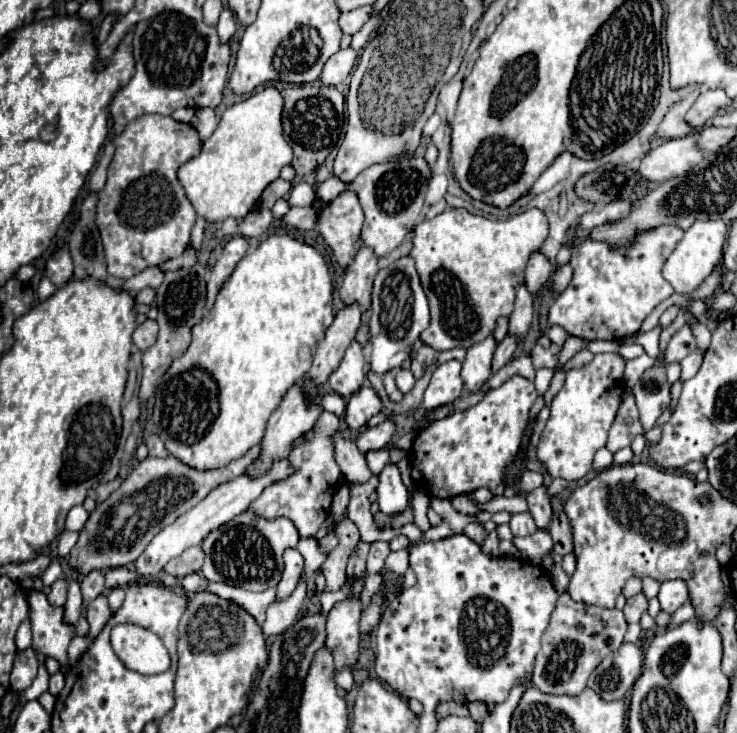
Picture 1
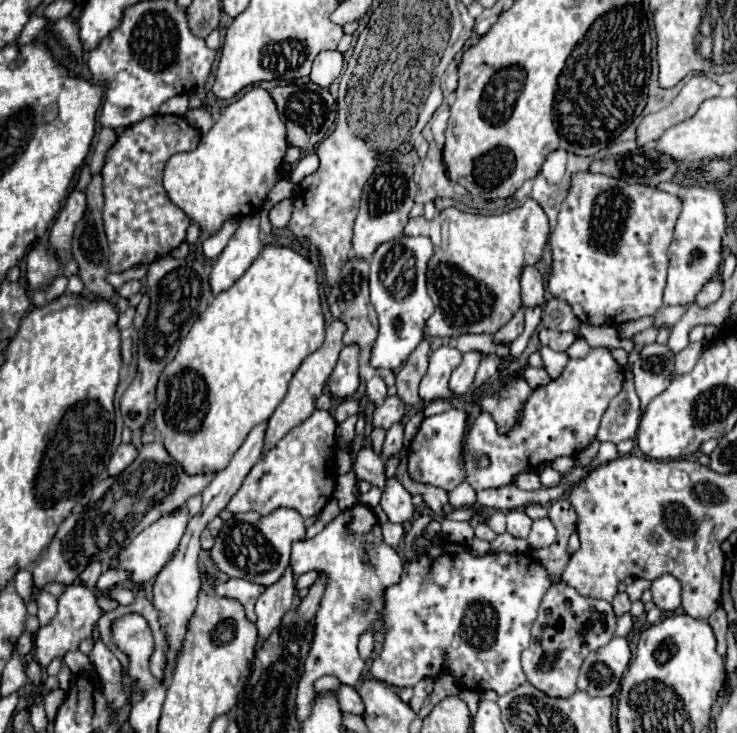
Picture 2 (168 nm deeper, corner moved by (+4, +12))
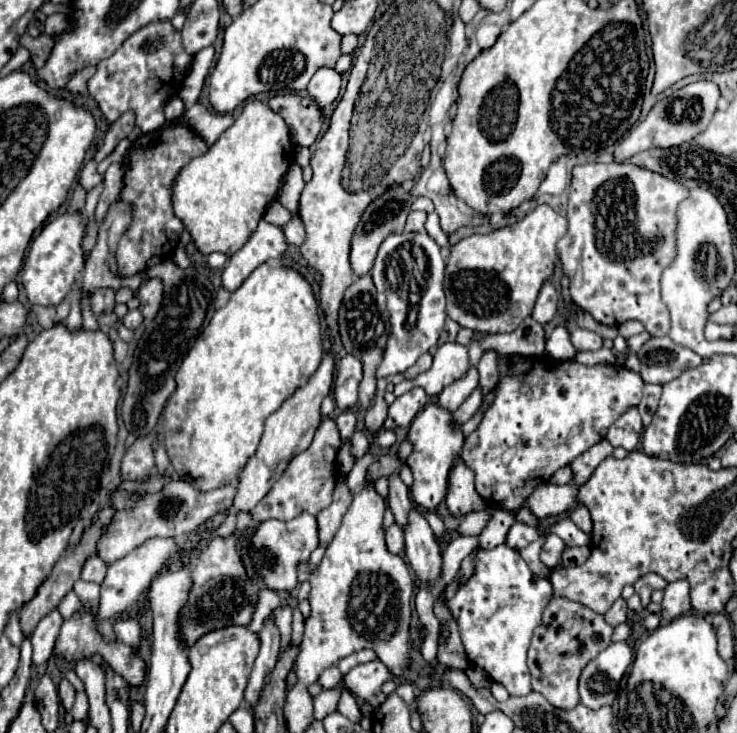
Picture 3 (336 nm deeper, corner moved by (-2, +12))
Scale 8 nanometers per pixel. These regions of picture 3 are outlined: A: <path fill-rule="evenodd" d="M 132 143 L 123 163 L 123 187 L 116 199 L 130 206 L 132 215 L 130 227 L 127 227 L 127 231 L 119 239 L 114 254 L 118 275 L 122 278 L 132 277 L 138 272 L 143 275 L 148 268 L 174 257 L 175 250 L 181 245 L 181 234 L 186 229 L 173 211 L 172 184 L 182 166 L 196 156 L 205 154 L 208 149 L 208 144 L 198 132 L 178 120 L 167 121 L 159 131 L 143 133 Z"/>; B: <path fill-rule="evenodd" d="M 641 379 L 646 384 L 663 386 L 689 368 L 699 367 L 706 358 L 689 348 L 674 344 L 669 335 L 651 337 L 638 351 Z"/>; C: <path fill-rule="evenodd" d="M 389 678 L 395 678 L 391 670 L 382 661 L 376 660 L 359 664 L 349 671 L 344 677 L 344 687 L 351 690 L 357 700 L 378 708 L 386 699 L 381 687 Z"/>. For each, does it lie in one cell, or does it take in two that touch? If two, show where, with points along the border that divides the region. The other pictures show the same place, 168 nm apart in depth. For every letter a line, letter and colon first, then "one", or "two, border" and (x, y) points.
A: one
B: one
C: one

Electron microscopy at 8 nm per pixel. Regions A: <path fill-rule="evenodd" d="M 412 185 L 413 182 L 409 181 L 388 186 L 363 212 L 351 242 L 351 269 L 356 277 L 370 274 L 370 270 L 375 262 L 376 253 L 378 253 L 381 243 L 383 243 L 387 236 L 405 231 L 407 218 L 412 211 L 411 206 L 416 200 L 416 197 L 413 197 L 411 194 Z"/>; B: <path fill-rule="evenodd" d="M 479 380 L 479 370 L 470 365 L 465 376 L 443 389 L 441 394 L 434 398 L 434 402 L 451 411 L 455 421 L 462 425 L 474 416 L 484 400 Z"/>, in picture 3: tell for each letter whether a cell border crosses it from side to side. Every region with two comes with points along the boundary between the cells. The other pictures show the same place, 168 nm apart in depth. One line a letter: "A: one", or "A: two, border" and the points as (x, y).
A: one
B: two, border (479, 386), (465, 399), (452, 413)

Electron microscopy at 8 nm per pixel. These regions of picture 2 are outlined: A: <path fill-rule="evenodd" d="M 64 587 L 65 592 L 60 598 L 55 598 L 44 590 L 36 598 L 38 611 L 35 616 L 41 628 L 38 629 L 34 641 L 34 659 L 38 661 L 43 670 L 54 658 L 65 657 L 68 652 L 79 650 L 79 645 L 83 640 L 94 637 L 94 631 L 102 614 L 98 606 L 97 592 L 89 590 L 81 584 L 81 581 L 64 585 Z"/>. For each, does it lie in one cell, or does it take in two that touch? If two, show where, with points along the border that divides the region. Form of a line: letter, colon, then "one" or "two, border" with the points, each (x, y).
A: two, border (58, 598), (55, 615), (46, 625), (41, 627)

